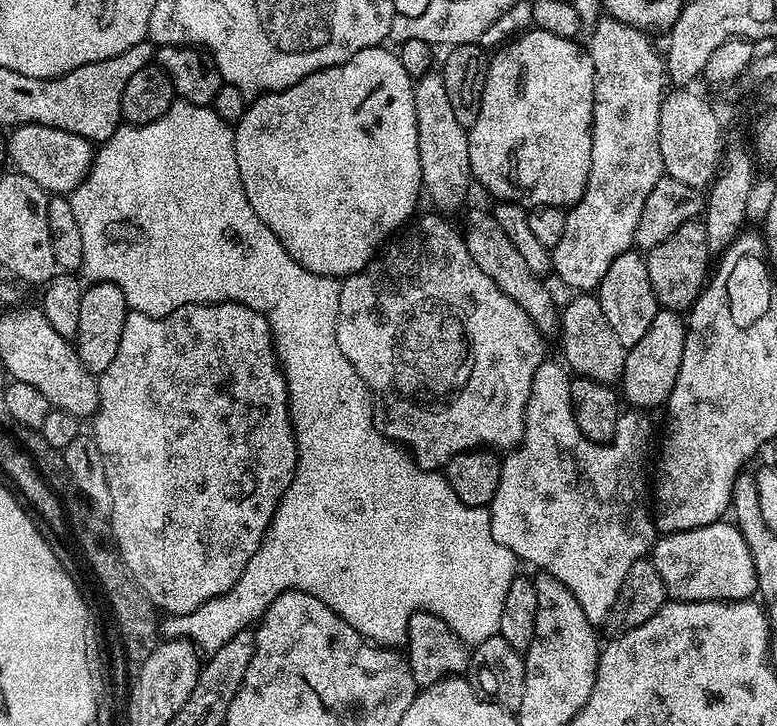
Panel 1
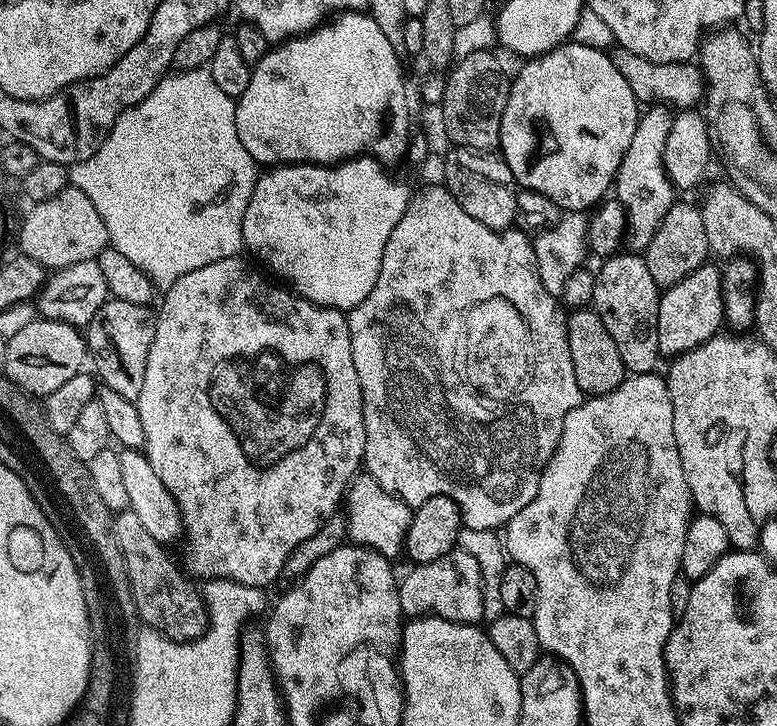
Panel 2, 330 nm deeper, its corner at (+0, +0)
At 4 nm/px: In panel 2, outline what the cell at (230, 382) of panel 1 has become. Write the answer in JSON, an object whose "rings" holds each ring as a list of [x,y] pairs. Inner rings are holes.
{"rings":[[[240,256],[222,258],[218,262],[210,262],[210,266],[190,270],[190,274],[182,274],[182,278],[178,278],[178,282],[174,282],[163,293],[164,301],[160,304],[160,312],[158,308],[154,316],[156,325],[154,326],[154,338],[150,342],[150,354],[146,354],[146,378],[142,378],[142,394],[138,394],[138,398],[134,402],[138,414],[142,418],[142,430],[144,431],[144,447],[142,451],[147,456],[150,466],[154,466],[154,474],[158,474],[158,478],[162,478],[162,486],[166,486],[166,490],[170,490],[170,494],[180,511],[182,540],[183,543],[188,543],[188,557],[182,560],[183,567],[193,577],[204,576],[205,581],[233,580],[242,586],[254,586],[263,589],[267,589],[268,584],[274,583],[276,579],[279,581],[286,558],[290,556],[294,546],[298,546],[298,542],[306,542],[306,538],[310,538],[310,534],[314,534],[327,520],[337,515],[339,508],[336,507],[339,504],[341,507],[349,484],[352,483],[357,473],[361,471],[364,462],[366,426],[364,425],[364,407],[362,406],[362,386],[358,382],[358,370],[354,370],[354,354],[350,350],[350,330],[348,329],[347,315],[338,308],[324,308],[320,304],[311,304],[309,300],[297,296],[295,292],[287,287],[281,286],[279,283],[276,284],[271,284],[266,277],[259,276]]]}

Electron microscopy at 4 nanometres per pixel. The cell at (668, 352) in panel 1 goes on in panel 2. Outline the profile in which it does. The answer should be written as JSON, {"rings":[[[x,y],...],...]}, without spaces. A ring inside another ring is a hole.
{"rings":[[[704,263],[682,282],[663,289],[658,302],[658,350],[661,357],[675,358],[704,344],[721,331],[724,318],[724,278],[719,267]]]}

